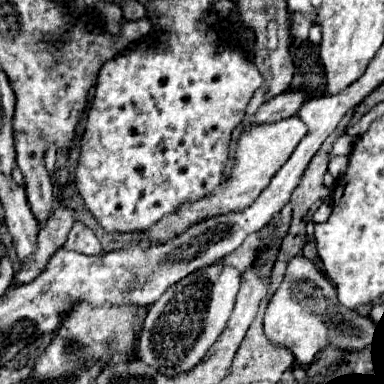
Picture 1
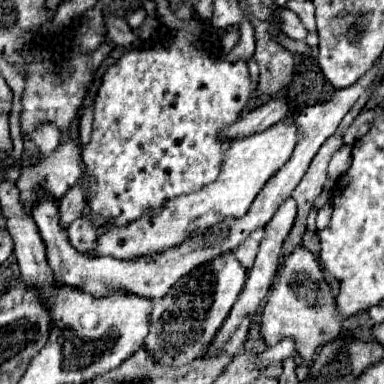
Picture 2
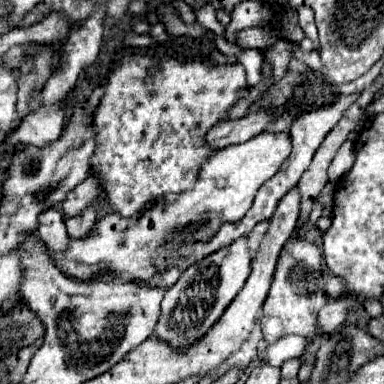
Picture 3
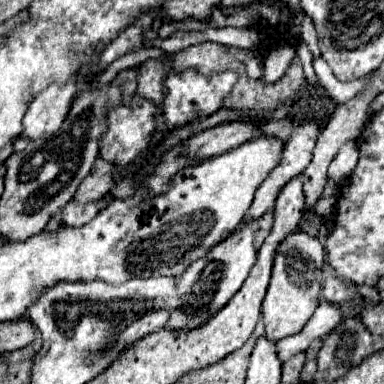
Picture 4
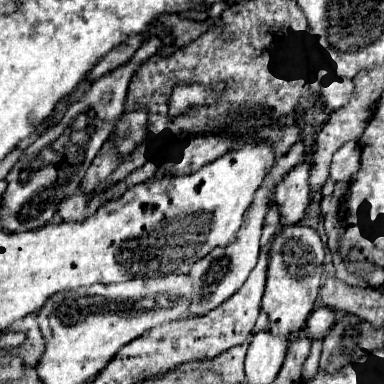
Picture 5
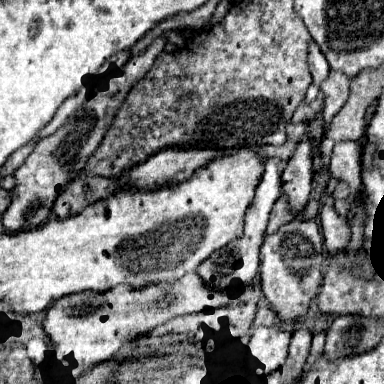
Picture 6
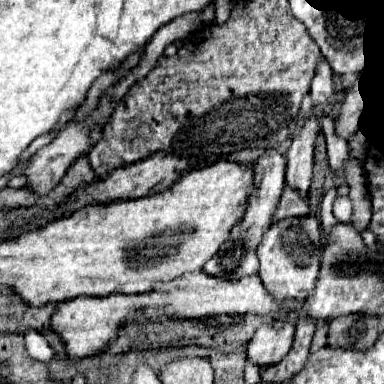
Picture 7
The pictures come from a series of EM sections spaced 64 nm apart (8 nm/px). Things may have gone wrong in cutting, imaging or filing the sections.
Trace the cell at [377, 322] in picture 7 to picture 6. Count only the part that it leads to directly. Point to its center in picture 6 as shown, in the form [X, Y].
[350, 335]

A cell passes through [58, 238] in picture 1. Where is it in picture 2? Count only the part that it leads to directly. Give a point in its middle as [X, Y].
[71, 208]

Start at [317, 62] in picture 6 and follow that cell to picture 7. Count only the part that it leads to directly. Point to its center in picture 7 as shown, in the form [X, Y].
[322, 89]

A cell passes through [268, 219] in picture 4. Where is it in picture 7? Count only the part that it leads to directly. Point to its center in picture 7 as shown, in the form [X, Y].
[293, 204]

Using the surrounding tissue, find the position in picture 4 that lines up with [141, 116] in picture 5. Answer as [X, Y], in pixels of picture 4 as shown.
[141, 116]

